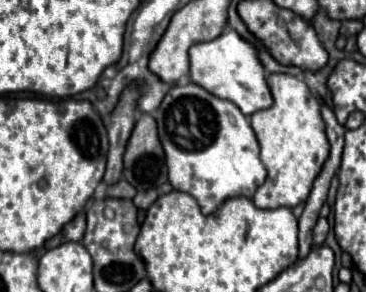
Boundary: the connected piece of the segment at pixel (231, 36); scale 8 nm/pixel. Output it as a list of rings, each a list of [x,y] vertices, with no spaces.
[[[225,29],[217,39],[209,43],[197,43],[189,49],[191,61],[191,81],[205,87],[209,93],[217,95],[219,99],[233,101],[243,115],[253,115],[261,109],[273,105],[271,91],[265,81],[265,69],[257,59],[257,51],[251,43],[241,39],[233,29]]]

